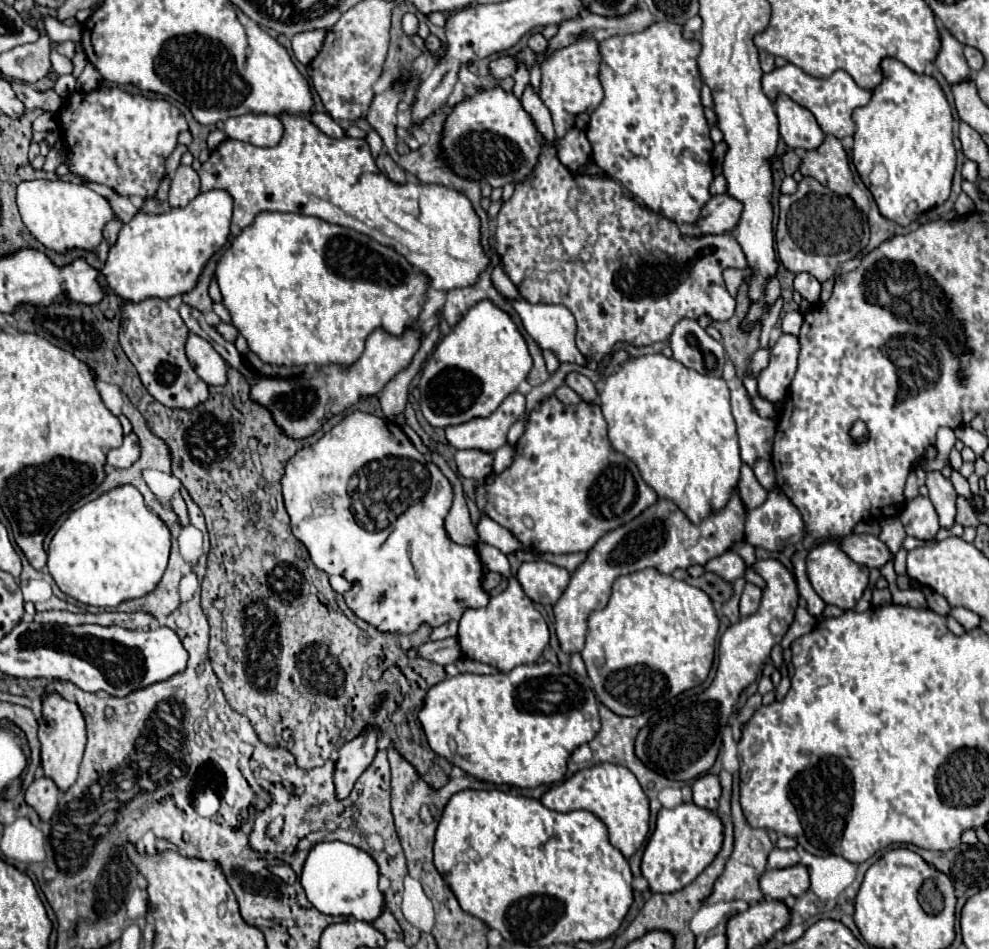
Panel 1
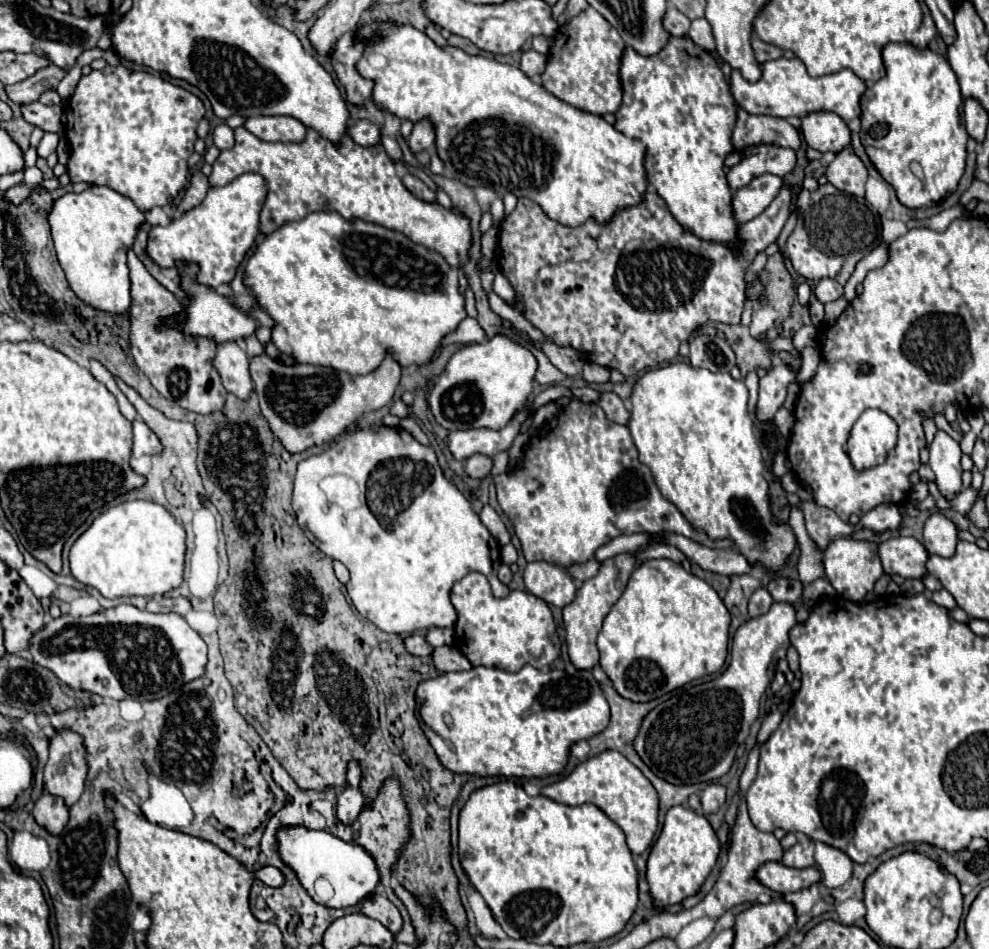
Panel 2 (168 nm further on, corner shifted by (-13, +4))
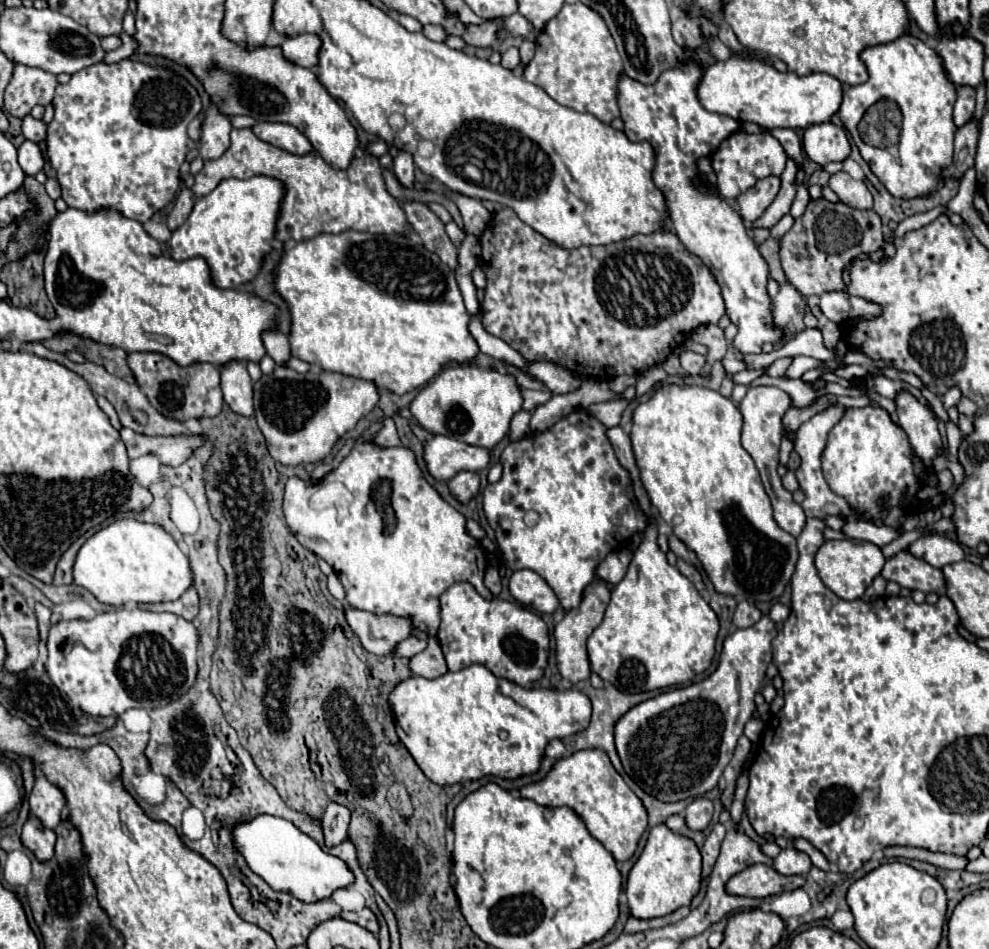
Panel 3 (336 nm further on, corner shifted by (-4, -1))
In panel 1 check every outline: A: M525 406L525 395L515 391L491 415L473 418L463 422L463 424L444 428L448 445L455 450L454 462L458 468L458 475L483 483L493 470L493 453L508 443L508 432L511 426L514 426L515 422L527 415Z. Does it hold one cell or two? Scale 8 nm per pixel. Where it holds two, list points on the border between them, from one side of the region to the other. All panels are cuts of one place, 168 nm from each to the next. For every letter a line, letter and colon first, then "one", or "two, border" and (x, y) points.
A: two, border (455, 450), (457, 448), (476, 448), (492, 453)

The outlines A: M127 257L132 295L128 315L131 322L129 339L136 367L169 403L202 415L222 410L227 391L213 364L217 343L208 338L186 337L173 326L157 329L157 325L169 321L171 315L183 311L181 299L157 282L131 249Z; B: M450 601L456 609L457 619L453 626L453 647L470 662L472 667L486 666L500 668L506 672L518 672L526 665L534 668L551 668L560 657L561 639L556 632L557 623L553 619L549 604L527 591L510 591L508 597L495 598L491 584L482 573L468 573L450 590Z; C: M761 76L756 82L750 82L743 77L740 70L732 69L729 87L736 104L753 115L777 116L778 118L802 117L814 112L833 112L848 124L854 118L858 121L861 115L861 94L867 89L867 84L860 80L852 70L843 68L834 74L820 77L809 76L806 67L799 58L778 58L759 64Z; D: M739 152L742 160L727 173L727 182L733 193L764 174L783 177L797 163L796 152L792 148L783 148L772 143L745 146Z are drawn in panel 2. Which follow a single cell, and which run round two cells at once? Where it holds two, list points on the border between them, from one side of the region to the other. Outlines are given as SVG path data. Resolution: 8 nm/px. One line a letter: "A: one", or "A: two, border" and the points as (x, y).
A: one
B: one
C: one
D: one

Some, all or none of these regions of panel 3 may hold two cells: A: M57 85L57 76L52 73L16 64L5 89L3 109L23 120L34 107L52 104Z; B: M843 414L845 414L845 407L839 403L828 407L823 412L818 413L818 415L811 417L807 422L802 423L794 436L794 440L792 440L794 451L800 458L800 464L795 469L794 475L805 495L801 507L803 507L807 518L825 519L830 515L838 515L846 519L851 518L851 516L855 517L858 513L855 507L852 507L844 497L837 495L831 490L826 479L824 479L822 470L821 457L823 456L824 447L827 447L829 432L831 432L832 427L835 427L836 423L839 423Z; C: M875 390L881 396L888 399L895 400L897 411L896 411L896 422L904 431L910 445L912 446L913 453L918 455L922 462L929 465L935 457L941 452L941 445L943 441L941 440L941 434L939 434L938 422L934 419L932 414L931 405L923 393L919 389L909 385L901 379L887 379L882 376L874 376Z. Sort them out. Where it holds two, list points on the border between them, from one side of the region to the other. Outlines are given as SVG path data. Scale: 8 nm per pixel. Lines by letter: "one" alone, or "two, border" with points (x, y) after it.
A: one
B: one
C: two, border (895, 399), (901, 391), (906, 391), (930, 408)

